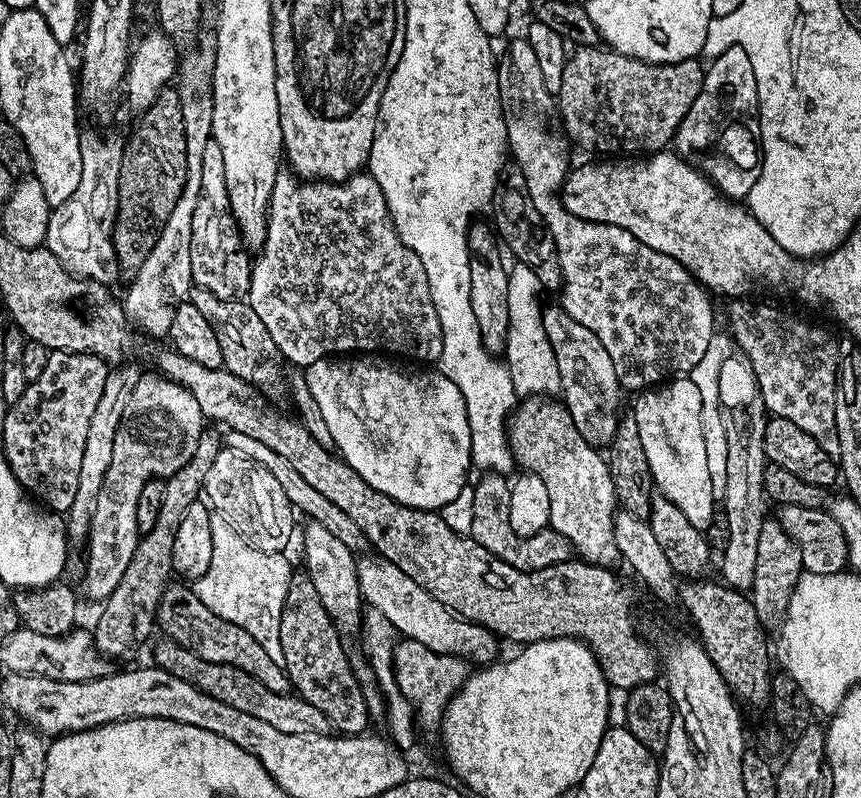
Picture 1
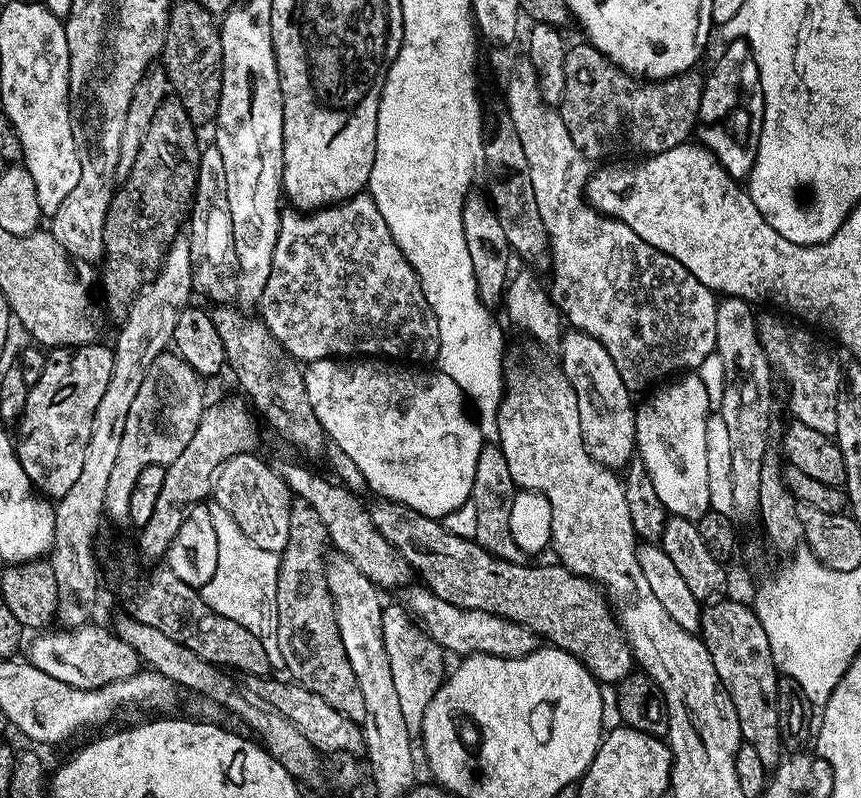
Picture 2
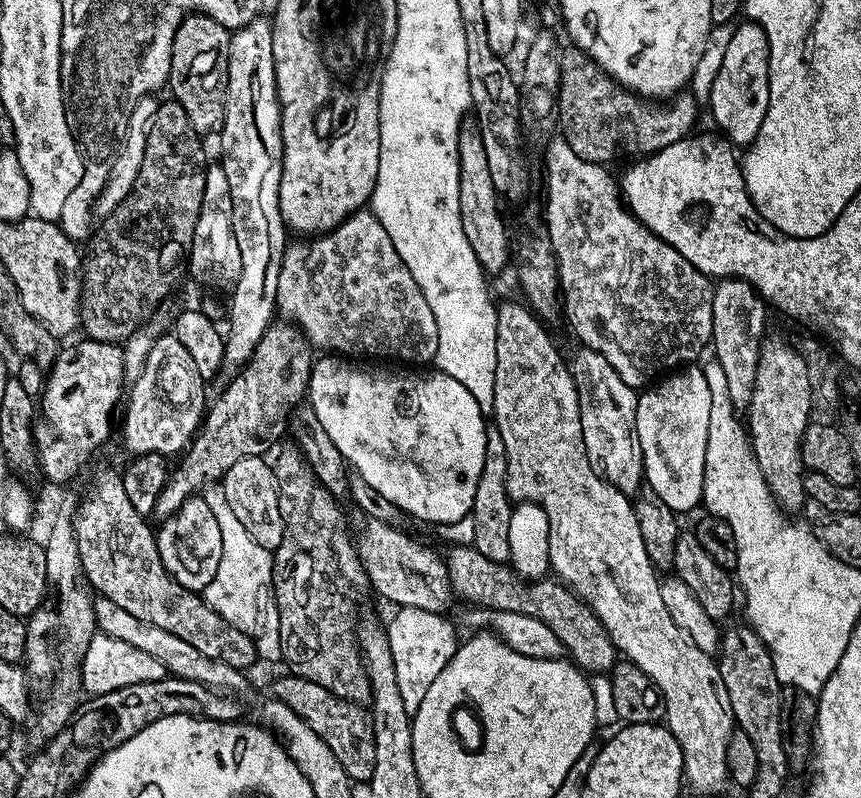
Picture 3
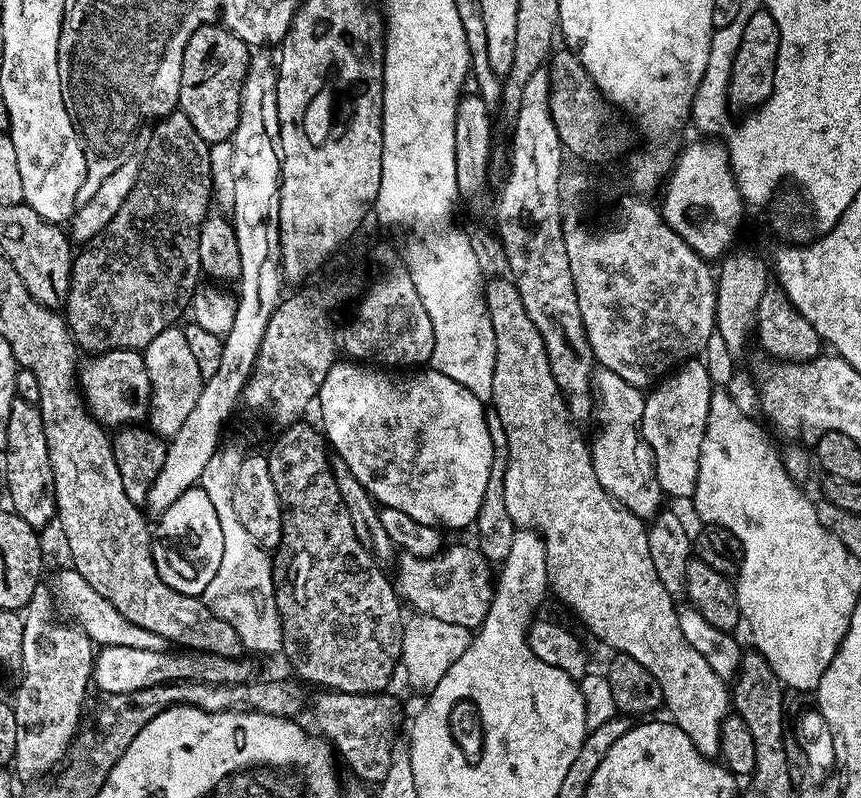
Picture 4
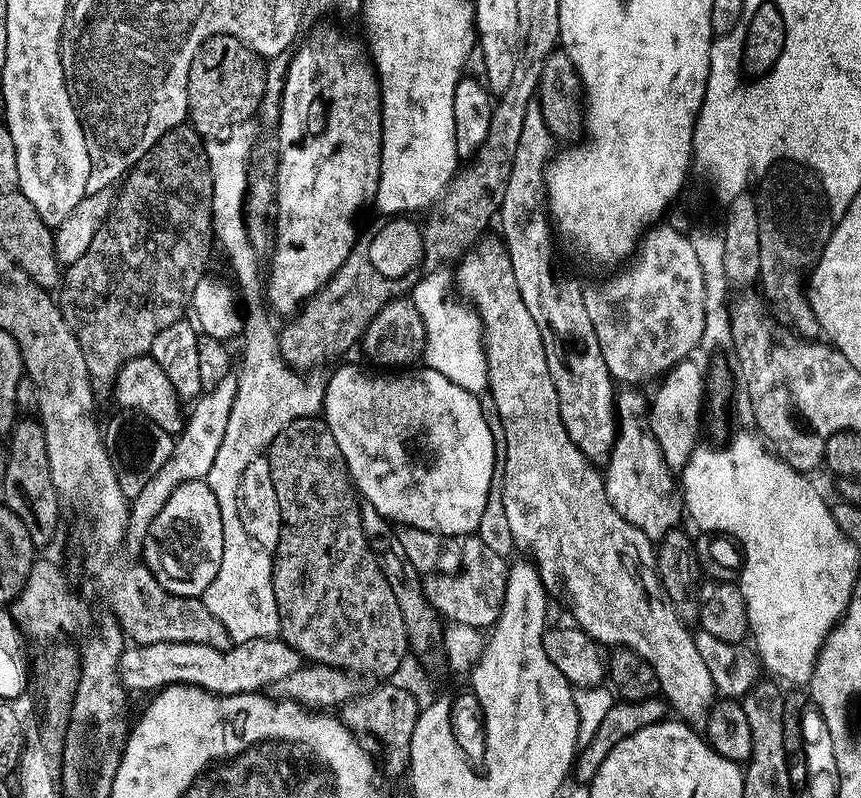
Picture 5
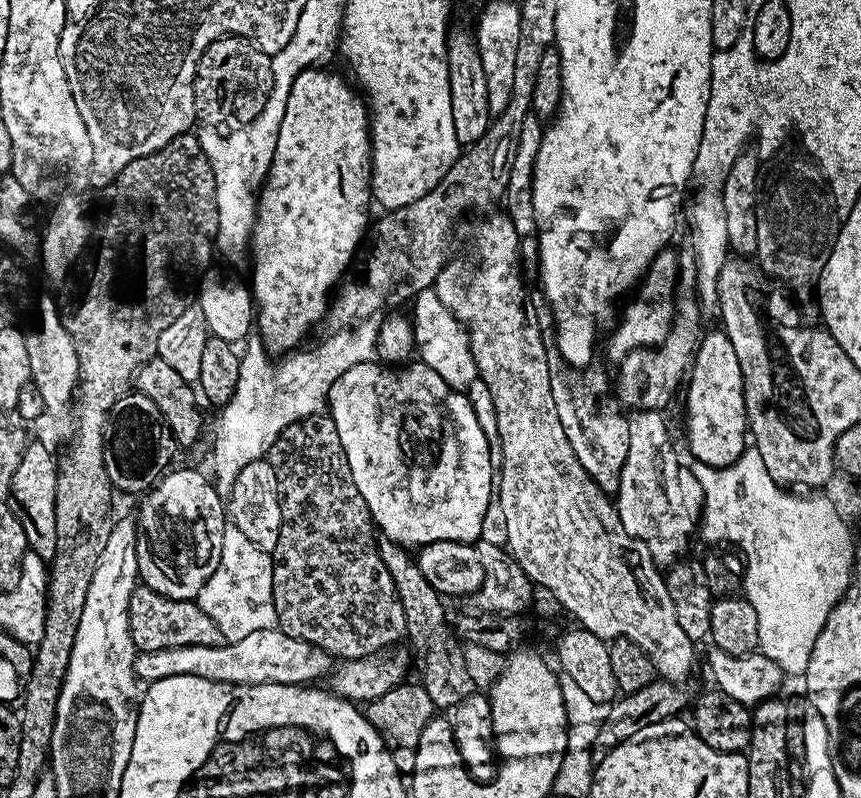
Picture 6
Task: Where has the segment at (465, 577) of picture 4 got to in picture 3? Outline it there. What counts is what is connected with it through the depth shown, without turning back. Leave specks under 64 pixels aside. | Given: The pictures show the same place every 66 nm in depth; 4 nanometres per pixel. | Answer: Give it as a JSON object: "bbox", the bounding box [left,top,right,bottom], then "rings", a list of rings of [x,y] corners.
{"bbox":[354,518,454,615],"rings":[[[366,518],[363,523],[360,534],[355,535],[354,543],[371,589],[394,603],[394,606],[422,608],[443,615],[450,598],[454,596],[447,561],[400,532],[395,525],[374,518]]]}

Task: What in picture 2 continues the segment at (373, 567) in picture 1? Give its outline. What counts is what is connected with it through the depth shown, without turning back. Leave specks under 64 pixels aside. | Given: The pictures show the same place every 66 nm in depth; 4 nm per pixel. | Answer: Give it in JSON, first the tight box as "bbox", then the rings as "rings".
{"bbox":[402,586,541,658],"rings":[[[408,586],[403,589],[402,604],[415,617],[420,628],[427,632],[445,653],[451,654],[453,652],[456,658],[473,656],[483,652],[498,658],[522,658],[529,656],[541,647],[540,637],[518,622],[510,622],[505,616],[490,614],[486,610],[459,608],[438,598],[427,586],[414,587]]]}

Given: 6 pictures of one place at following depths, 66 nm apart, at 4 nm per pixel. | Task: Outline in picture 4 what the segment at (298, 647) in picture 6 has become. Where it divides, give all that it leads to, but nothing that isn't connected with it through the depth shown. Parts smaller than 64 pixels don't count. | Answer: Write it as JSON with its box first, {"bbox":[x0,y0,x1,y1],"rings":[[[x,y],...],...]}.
{"bbox":[91,644,253,694],"rings":[[[106,644],[95,653],[92,661],[91,683],[95,687],[97,684],[101,688],[99,691],[104,694],[126,694],[130,690],[146,690],[146,686],[158,686],[159,684],[169,684],[170,682],[178,682],[180,680],[198,680],[201,684],[246,684],[253,679],[253,676],[252,664],[248,661],[248,658],[222,658],[209,652],[194,652],[191,650],[137,650],[134,646],[110,646]]]}

